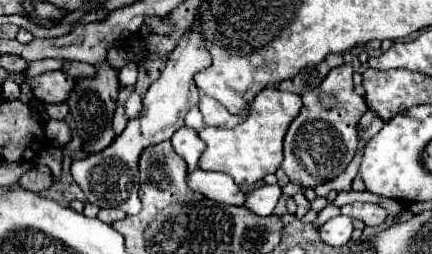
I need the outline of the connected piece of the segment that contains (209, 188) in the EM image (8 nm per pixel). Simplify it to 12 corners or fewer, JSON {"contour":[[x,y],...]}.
{"contour":[[197,169],[187,185],[225,205],[245,203],[245,193],[225,173]]}

